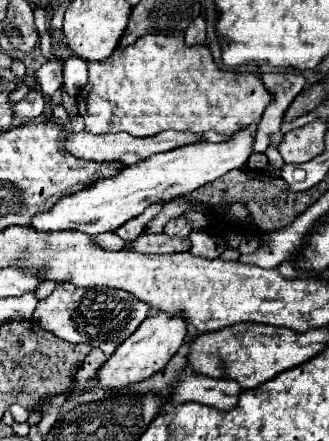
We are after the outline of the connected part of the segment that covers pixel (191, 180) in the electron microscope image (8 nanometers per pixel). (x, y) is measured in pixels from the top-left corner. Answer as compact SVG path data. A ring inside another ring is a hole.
M242 129L226 143L204 141L198 145L186 145L174 151L152 155L142 163L124 167L114 177L108 177L104 181L100 179L98 183L78 191L76 195L66 195L50 211L34 215L30 227L44 233L76 229L88 235L98 235L106 231L116 231L126 221L142 215L144 209L152 203L168 203L172 199L196 191L206 183L216 181L218 177L226 175L232 169L244 169L248 157L252 155L252 143L254 135L248 129Z

